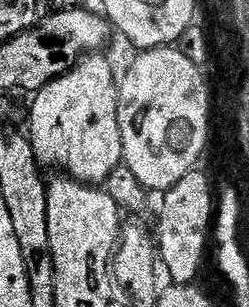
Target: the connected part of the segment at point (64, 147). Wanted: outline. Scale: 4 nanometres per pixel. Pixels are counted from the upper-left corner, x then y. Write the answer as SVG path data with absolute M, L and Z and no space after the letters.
M90 55L80 61L74 69L64 73L61 77L56 77L49 85L45 85L40 91L32 98L33 106L29 109L29 129L27 128L27 136L29 141L33 144L33 150L37 156L37 163L42 167L57 169L53 171L60 171L62 174L68 175L75 181L83 181L86 185L94 187L100 186L105 183L111 171L123 164L123 139L119 131L119 115L117 114L117 90L119 88L118 78L113 78L113 65L107 58L101 57L105 55Z

